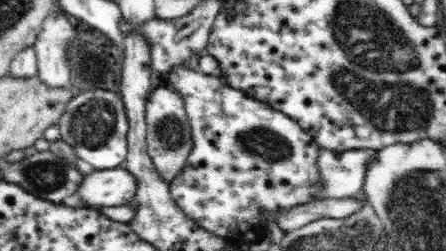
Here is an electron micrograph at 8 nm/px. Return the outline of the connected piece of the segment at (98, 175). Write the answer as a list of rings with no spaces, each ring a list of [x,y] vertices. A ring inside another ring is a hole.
[[[123,166],[97,170],[83,177],[75,198],[86,206],[123,206],[131,203],[137,192],[135,177]]]

